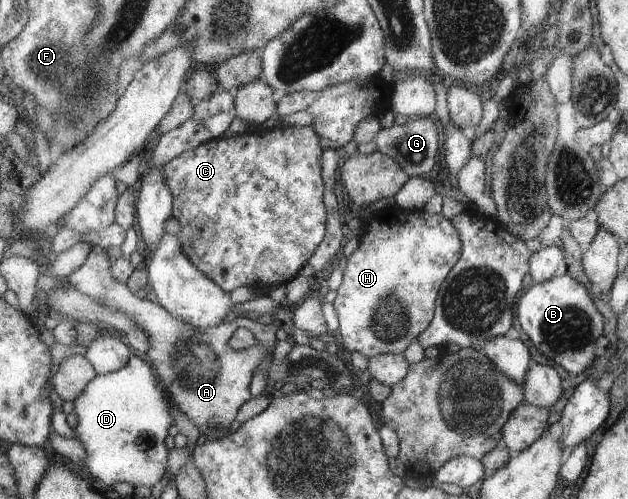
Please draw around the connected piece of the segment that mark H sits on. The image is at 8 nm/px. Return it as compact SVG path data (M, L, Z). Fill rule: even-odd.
M395 202L390 207L376 210L370 220L360 224L359 232L360 244L347 257L343 282L333 302L340 317L340 343L345 350L359 353L368 361L376 355L403 354L435 319L440 289L462 257L460 231L454 227L452 219L441 212L406 211Z

